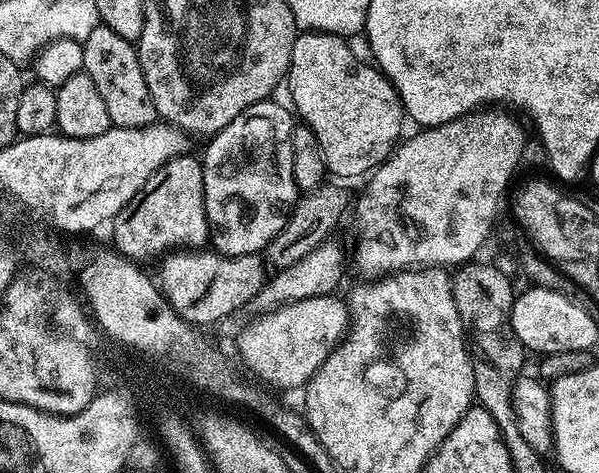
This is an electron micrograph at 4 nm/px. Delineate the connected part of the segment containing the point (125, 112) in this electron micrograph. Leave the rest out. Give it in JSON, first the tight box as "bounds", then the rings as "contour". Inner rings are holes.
{"bounds":[82,25,156,129],"contour":[[[102,25],[93,29],[89,37],[82,42],[84,63],[82,70],[93,77],[93,85],[97,85],[97,93],[101,93],[101,101],[105,101],[105,109],[109,113],[112,127],[135,129],[148,127],[156,122],[153,97],[149,97],[149,85],[145,85],[145,73],[141,73],[141,61],[136,44],[125,41],[113,29]]]}

